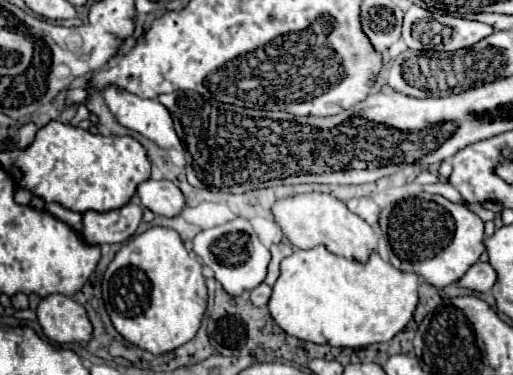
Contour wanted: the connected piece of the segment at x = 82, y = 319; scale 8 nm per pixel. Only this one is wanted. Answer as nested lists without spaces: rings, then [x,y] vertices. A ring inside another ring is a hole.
[[[51,295],[37,305],[37,321],[43,333],[57,343],[87,343],[91,339],[91,323],[85,309],[71,297]]]

